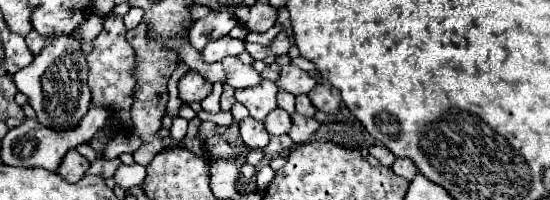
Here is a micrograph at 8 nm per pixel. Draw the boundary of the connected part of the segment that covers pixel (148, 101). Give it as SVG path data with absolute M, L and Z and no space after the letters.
M138 24L134 30L130 30L126 34L126 38L136 54L136 66L134 66L136 86L134 86L134 104L130 110L132 122L134 122L132 132L144 140L142 146L134 152L134 160L142 166L148 166L152 162L152 158L164 148L162 138L156 132L160 130L162 116L166 114L166 102L168 102L166 82L172 76L172 72L176 70L180 58L178 58L176 50L168 50L168 46L160 46L160 42L152 42L152 38L148 38L148 26L144 26L144 24Z

